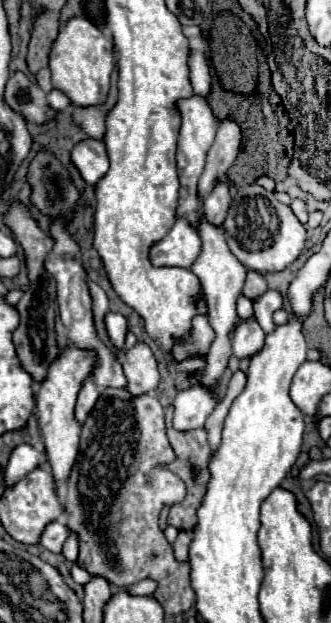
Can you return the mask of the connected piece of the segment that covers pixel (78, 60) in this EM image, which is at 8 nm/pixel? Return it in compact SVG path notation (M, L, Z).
M84 16L70 18L58 32L56 40L50 48L50 72L54 88L60 88L68 94L72 104L76 106L92 106L102 104L106 100L110 88L110 76L116 64L114 58L114 42L102 34L98 26L94 26Z

